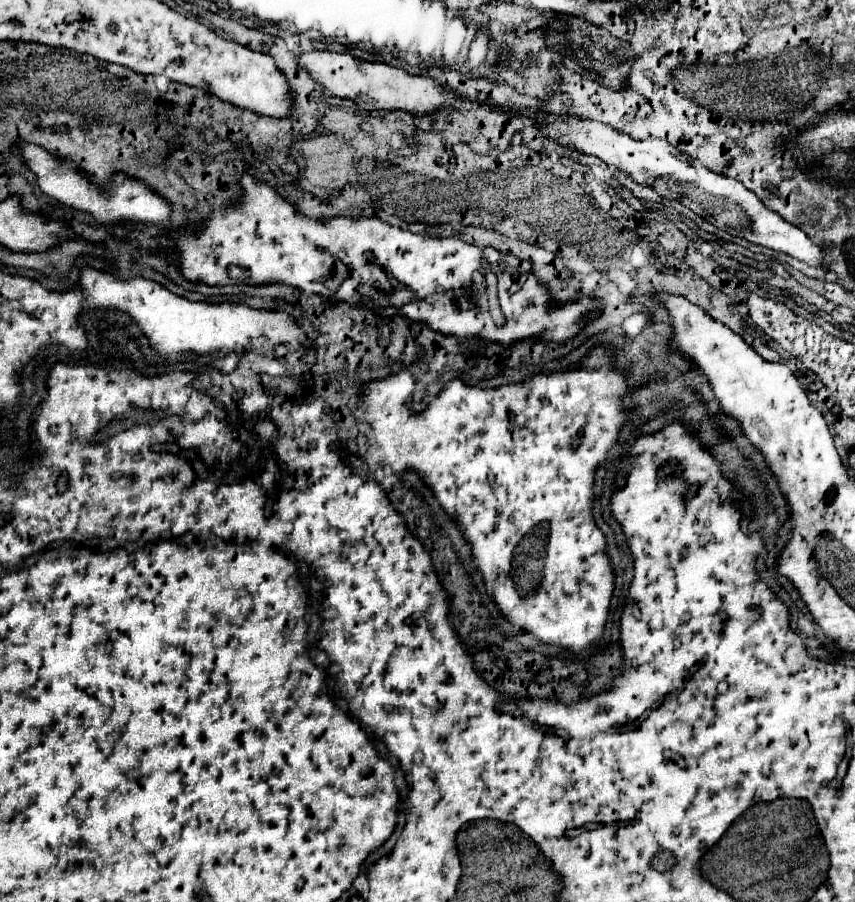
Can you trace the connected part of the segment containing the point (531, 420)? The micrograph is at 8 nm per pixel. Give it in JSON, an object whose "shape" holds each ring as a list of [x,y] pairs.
{"shape":[[[596,348],[596,350],[592,350],[592,352],[590,352],[590,356],[582,362],[580,370],[578,370],[578,368],[574,368],[572,372],[556,372],[556,374],[548,374],[548,376],[546,376],[546,374],[538,374],[538,376],[534,376],[534,378],[530,378],[530,380],[522,382],[522,384],[514,384],[514,386],[512,386],[512,384],[506,384],[506,386],[500,386],[500,388],[494,388],[494,390],[470,388],[470,386],[462,384],[460,380],[454,380],[454,384],[450,384],[450,388],[446,388],[446,392],[442,392],[442,396],[438,396],[438,400],[432,400],[432,404],[428,406],[428,410],[424,410],[422,414],[412,414],[412,412],[408,410],[410,392],[414,392],[414,380],[410,380],[410,376],[406,376],[406,372],[398,372],[398,376],[390,376],[390,378],[386,378],[386,380],[380,380],[378,384],[370,384],[370,388],[366,388],[366,396],[362,396],[362,418],[364,418],[364,422],[368,422],[368,424],[374,428],[374,432],[376,432],[376,442],[382,446],[382,450],[390,452],[390,462],[392,462],[394,466],[404,466],[404,468],[412,468],[412,470],[420,472],[422,480],[424,480],[424,482],[432,488],[434,496],[436,496],[436,498],[438,498],[438,502],[444,506],[444,510],[446,510],[446,512],[450,512],[450,514],[456,518],[458,526],[466,532],[466,538],[468,538],[468,542],[472,544],[472,556],[474,556],[474,562],[476,562],[478,570],[480,570],[480,572],[482,572],[482,576],[484,576],[486,590],[494,596],[494,602],[500,606],[502,614],[504,614],[504,616],[506,616],[512,624],[522,626],[528,634],[538,636],[542,642],[546,642],[546,644],[556,644],[556,646],[566,646],[566,648],[570,648],[574,654],[580,654],[586,646],[590,646],[590,644],[594,644],[594,642],[598,642],[598,640],[602,638],[604,624],[606,624],[606,620],[608,620],[608,606],[610,606],[610,598],[612,598],[612,588],[614,588],[614,570],[612,570],[612,564],[610,564],[608,554],[606,554],[606,550],[604,550],[604,546],[606,546],[606,538],[604,538],[604,534],[600,532],[600,528],[596,526],[596,522],[594,522],[594,518],[592,518],[592,510],[590,510],[590,508],[592,508],[594,472],[596,472],[598,464],[600,464],[600,462],[604,462],[604,458],[606,458],[608,450],[612,448],[612,444],[614,444],[614,442],[616,442],[616,438],[618,438],[618,430],[620,430],[620,426],[624,424],[624,420],[626,420],[626,418],[628,418],[628,414],[630,414],[630,410],[628,410],[628,408],[624,408],[626,404],[630,404],[630,392],[628,392],[628,388],[626,388],[626,378],[624,378],[624,374],[622,374],[622,372],[618,372],[618,370],[614,370],[614,366],[612,366],[614,356],[616,356],[616,352],[614,352],[614,350],[610,350],[610,348]]]}

